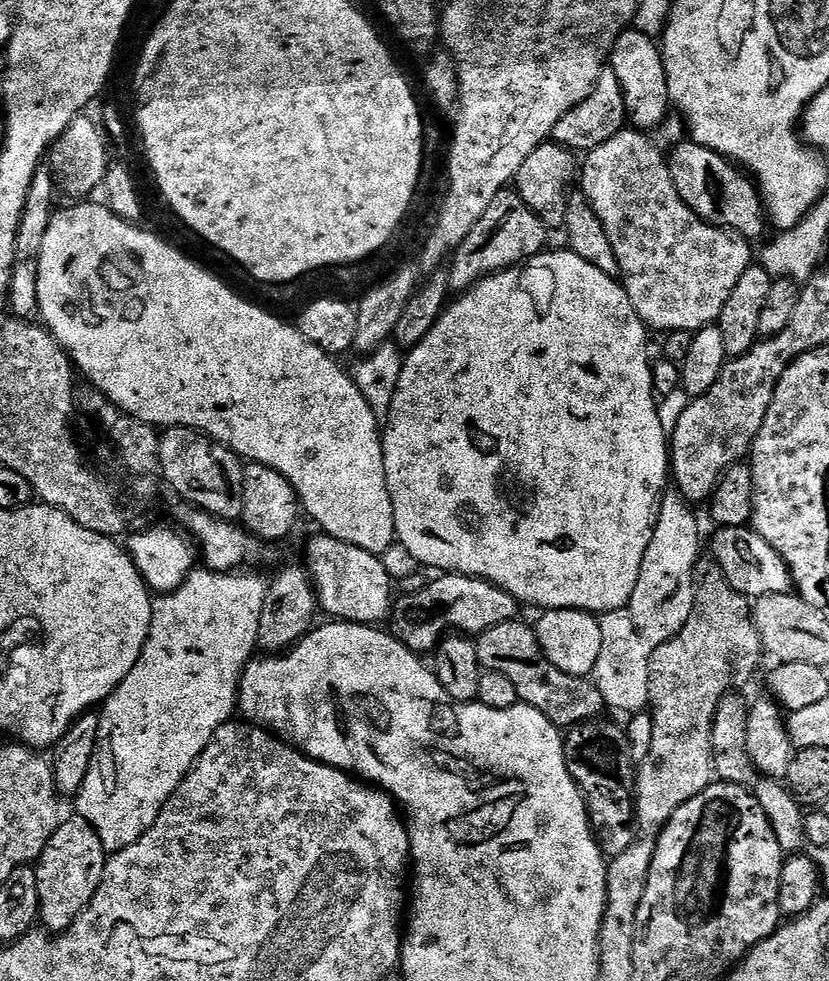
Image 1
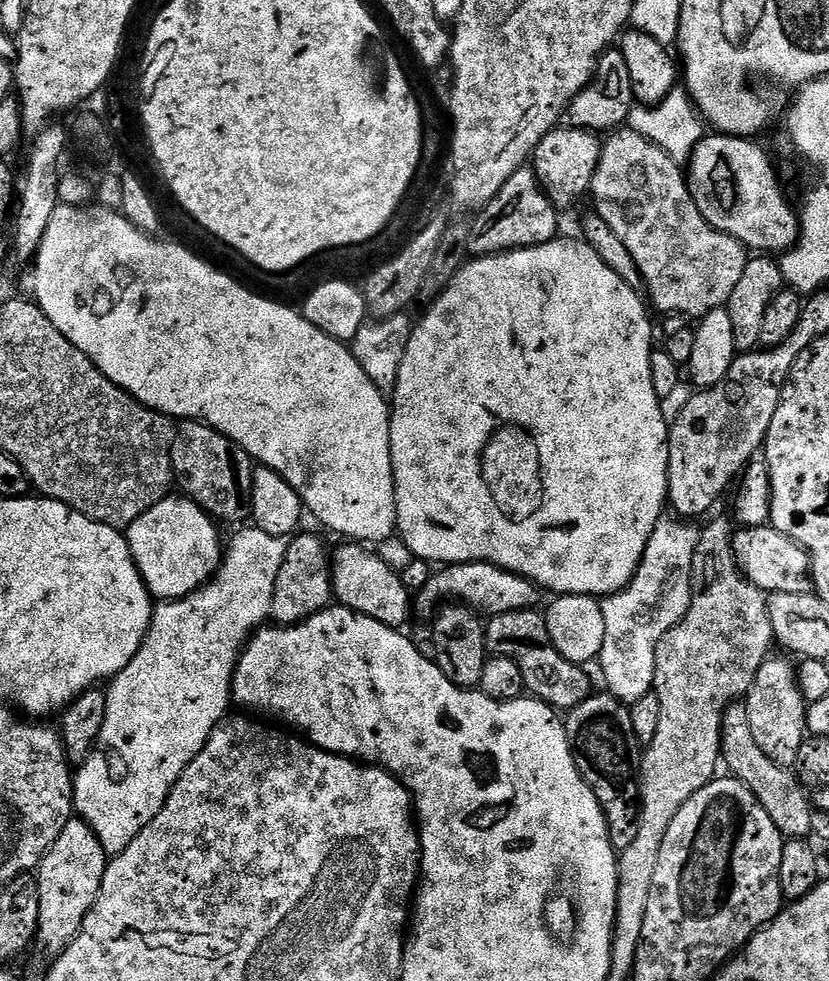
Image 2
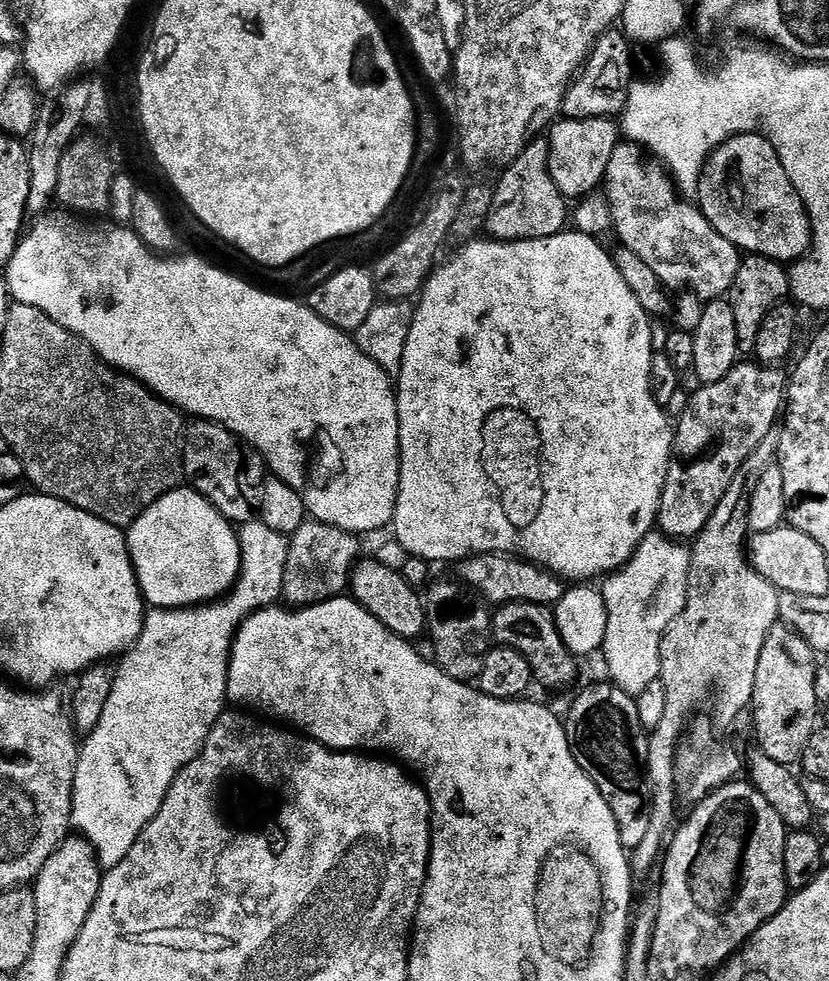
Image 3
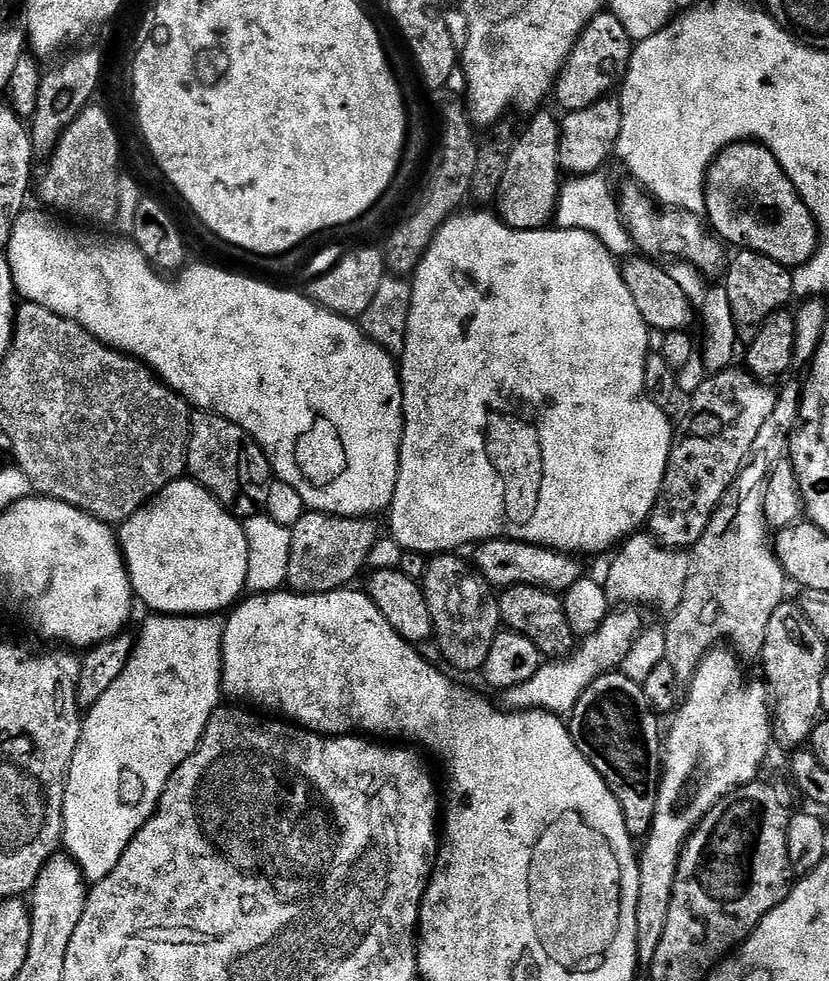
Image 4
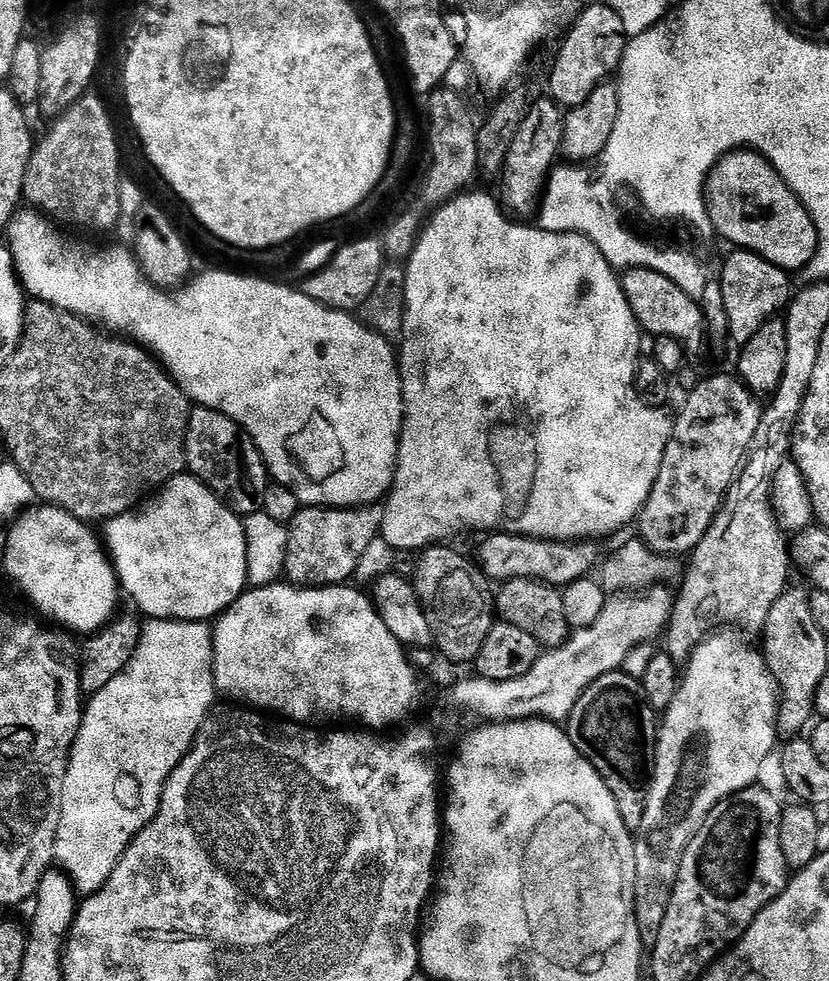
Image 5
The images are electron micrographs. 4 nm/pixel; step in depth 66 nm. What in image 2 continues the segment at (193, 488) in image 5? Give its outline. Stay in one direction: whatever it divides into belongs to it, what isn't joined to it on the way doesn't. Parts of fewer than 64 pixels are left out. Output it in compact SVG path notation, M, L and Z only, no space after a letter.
M170 494L165 500L146 510L146 514L142 514L126 529L132 561L136 563L136 569L140 571L140 577L144 579L149 593L157 601L181 600L191 592L198 591L216 575L222 563L222 544L220 548L220 532L216 527L217 521L193 500L183 494Z

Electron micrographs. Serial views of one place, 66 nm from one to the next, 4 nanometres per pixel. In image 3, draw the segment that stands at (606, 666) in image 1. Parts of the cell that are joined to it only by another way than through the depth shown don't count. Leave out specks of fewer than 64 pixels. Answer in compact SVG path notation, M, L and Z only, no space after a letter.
M653 530L636 546L632 556L615 572L603 581L604 605L608 621L602 657L608 663L607 679L616 684L626 694L637 696L650 682L661 679L660 674L660 639L668 629L668 624L682 611L688 601L688 562L690 552L676 540L668 536L659 536Z

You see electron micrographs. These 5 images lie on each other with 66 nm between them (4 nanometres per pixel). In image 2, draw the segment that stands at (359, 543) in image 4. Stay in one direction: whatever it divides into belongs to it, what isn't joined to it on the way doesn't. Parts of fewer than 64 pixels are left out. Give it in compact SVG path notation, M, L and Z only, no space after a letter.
M296 534L288 540L286 558L282 558L282 570L278 570L278 582L274 582L274 598L270 602L270 620L276 626L291 626L323 612L333 603L332 562L330 548L316 536Z

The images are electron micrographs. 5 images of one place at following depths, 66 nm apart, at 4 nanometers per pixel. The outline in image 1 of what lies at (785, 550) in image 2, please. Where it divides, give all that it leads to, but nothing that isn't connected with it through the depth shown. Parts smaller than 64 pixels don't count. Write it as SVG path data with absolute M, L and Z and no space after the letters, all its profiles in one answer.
M748 526L720 528L717 533L712 540L711 559L715 560L726 582L730 582L730 586L734 586L738 594L749 598L759 598L793 591L792 571L778 554L778 550L774 550L770 542L766 542L766 538L762 538Z

